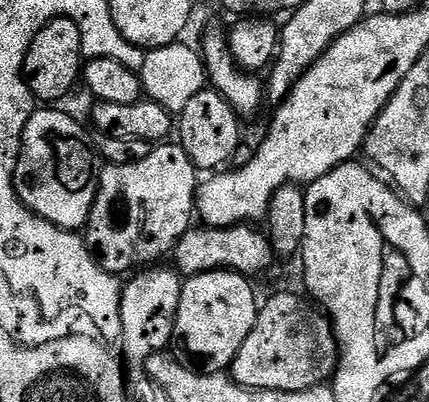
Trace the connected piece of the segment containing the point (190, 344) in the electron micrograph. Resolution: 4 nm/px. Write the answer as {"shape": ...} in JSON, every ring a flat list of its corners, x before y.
{"shape":[[219,269,213,273,203,273,197,277,187,278,183,282,184,290,178,303,178,315,172,332,170,346,171,356,187,369,195,369,197,373,224,373,238,355,242,343,246,343,246,335,256,322,258,300,252,290,253,282,242,273,230,273,227,269]]}

